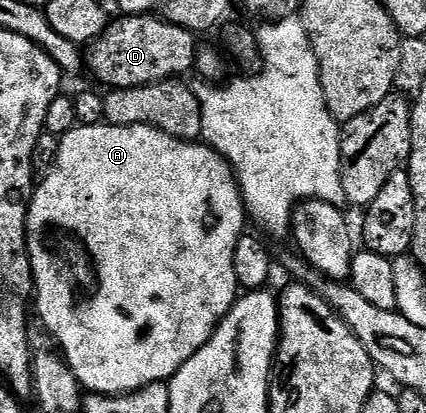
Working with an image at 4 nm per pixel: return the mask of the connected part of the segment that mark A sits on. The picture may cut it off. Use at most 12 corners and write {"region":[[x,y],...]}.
{"region":[[79,124],[26,208],[98,257],[36,290],[79,386],[169,382],[240,293],[230,162]]}

